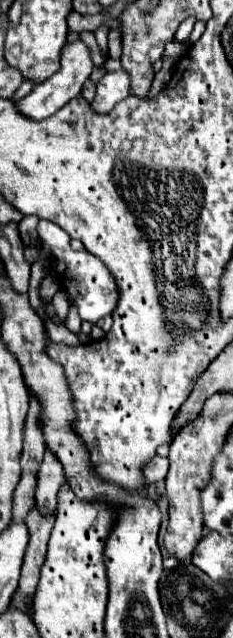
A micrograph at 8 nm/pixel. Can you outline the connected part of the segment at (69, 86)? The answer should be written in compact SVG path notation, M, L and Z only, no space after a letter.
M77 40L77 42L65 44L63 52L61 52L61 68L51 78L47 78L45 82L37 84L35 90L29 96L25 96L25 98L21 98L17 102L19 112L23 112L25 116L29 116L33 120L45 120L45 118L53 116L67 102L71 102L73 98L81 96L81 88L83 88L85 80L91 76L93 68L95 68L95 64L93 64L93 58L91 58L91 50L89 50L89 46L85 42Z

